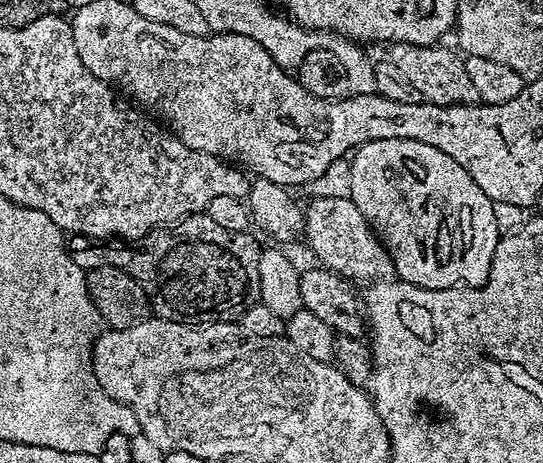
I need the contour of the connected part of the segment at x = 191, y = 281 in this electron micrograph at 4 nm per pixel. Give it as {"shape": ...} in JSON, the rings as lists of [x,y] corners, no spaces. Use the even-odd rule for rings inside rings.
{"shape":[[[206,213],[199,215],[186,215],[182,219],[177,219],[175,223],[167,227],[157,227],[151,231],[149,235],[143,235],[141,239],[131,241],[101,241],[98,239],[90,239],[87,235],[68,235],[66,239],[68,249],[68,259],[74,261],[74,265],[78,265],[84,272],[96,270],[102,266],[116,266],[120,270],[124,270],[134,281],[142,287],[145,297],[148,299],[148,306],[151,314],[158,319],[165,319],[171,323],[185,323],[191,327],[199,327],[206,323],[231,323],[239,320],[240,314],[246,308],[253,307],[260,298],[260,286],[258,285],[258,261],[262,250],[261,244],[256,244],[256,239],[252,233],[248,231],[231,231],[230,229],[221,229],[215,221],[210,221],[210,217]]]}

